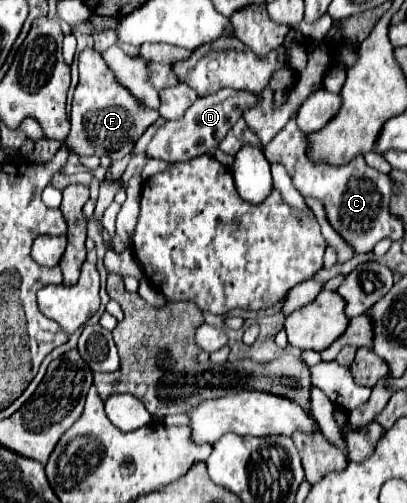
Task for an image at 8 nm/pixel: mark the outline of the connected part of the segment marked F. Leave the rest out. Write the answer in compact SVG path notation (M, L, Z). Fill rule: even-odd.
M85 49L79 55L79 85L75 89L73 101L77 101L77 117L73 117L71 133L67 135L65 141L39 139L39 123L35 119L25 119L25 123L21 123L21 129L35 145L35 149L27 157L31 165L47 163L61 145L65 145L71 153L77 155L97 155L97 157L111 155L113 151L129 143L135 143L143 135L143 131L159 119L157 111L143 109L139 101L129 93L129 89L115 79L113 71L107 67L101 53L95 49Z

